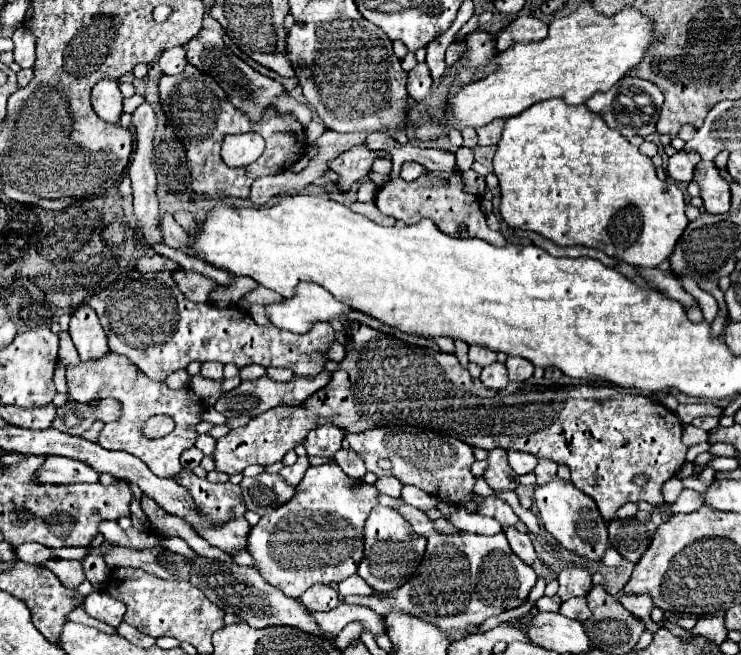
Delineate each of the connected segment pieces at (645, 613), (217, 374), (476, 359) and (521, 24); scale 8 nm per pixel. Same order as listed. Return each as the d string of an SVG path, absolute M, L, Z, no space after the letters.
M623 596L621 604L637 618L645 624L645 630L649 630L651 634L655 634L659 630L659 626L651 620L651 610L653 610L653 602L649 596Z
M219 362L201 364L201 376L209 378L209 380L221 380L223 378L223 364L219 364Z
M471 346L469 348L469 362L485 368L489 364L493 364L497 360L497 354L489 348L481 348L481 346Z
M519 16L509 26L505 26L495 38L499 52L507 50L515 42L537 42L547 36L547 24L535 16Z

